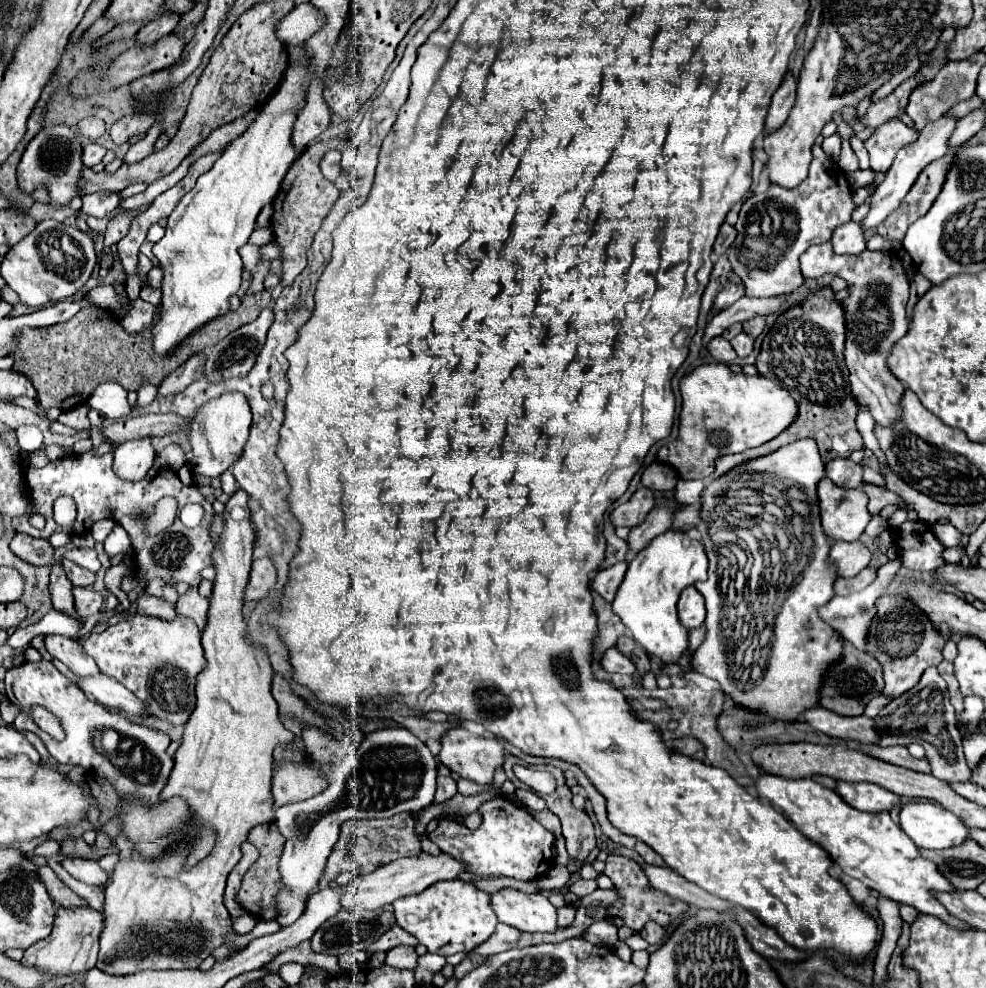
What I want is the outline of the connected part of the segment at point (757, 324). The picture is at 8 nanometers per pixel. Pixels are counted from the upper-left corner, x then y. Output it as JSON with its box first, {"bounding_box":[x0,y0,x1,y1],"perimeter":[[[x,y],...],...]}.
{"bounding_box":[743,317,765,339],"perimeter":[[[759,317],[759,319],[751,319],[751,321],[743,323],[743,331],[747,331],[747,335],[749,335],[751,339],[757,339],[757,337],[761,335],[763,327],[765,327],[765,317]]]}

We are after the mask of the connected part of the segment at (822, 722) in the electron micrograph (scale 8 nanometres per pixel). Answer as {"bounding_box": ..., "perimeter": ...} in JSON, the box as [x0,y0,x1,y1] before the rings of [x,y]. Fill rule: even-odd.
{"bounding_box":[801,705,875,743],"perimeter":[[[821,705],[805,709],[801,715],[803,715],[803,721],[807,721],[813,729],[817,729],[825,735],[857,739],[863,743],[875,743],[875,725],[865,715],[845,717],[845,715],[837,715],[835,711],[825,709]]]}

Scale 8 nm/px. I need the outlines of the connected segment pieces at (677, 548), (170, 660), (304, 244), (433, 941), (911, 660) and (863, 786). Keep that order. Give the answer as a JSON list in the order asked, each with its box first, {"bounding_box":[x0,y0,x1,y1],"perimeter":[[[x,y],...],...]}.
[{"bounding_box":[613,529,707,663],"perimeter":[[[669,529],[657,535],[637,557],[629,563],[623,583],[617,589],[613,611],[631,631],[633,639],[647,651],[657,655],[663,663],[675,659],[687,649],[687,629],[677,619],[677,599],[681,591],[699,579],[707,579],[707,555],[701,541],[691,541],[685,547],[685,531]]]},{"bounding_box":[83,615,203,725],"perimeter":[[[135,615],[129,621],[117,623],[107,627],[103,633],[93,633],[83,643],[87,655],[91,655],[97,663],[97,667],[115,677],[119,683],[123,683],[137,699],[145,703],[145,709],[149,715],[167,721],[171,725],[185,725],[191,711],[195,709],[195,681],[197,675],[203,671],[203,647],[201,647],[201,635],[193,619],[175,617],[173,621],[161,621],[151,619],[143,615]]]},{"bounding_box":[273,141,339,287],"perimeter":[[[323,141],[323,143],[309,145],[297,157],[297,161],[291,165],[291,169],[285,175],[281,189],[273,201],[273,207],[275,207],[273,233],[275,233],[277,243],[283,247],[283,277],[281,277],[283,287],[291,285],[293,279],[303,271],[305,261],[307,261],[307,251],[313,243],[313,237],[339,197],[339,189],[329,179],[325,179],[319,171],[319,161],[321,161],[323,153],[329,149],[335,149],[335,147],[337,147],[337,141]]]},{"bounding_box":[393,879,497,957],"perimeter":[[[461,879],[439,881],[423,893],[399,897],[393,903],[393,909],[399,927],[411,933],[431,953],[443,957],[475,949],[477,945],[489,939],[489,935],[495,931],[497,925],[497,917],[489,905],[489,893],[479,891],[473,887],[473,883]]]},{"bounding_box":[867,593,945,699],"perimeter":[[[893,593],[877,601],[877,615],[873,617],[867,633],[867,653],[873,655],[883,667],[885,697],[893,699],[903,695],[911,687],[915,687],[915,683],[919,681],[919,675],[927,667],[939,665],[943,661],[943,655],[941,655],[943,645],[945,645],[945,639],[937,635],[931,621],[911,601]]]},{"bounding_box":[835,781,901,811],"perimeter":[[[837,781],[835,789],[841,799],[859,809],[859,811],[883,811],[891,809],[893,805],[899,805],[901,799],[895,797],[895,793],[875,785],[875,783],[847,783],[847,781]]]}]

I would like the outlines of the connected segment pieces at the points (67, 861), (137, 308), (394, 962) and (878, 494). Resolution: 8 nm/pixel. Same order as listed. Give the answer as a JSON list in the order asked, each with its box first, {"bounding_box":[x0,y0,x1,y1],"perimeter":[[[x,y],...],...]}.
[{"bounding_box":[63,857,109,885],"perimeter":[[[65,857],[63,867],[67,869],[69,875],[75,879],[89,883],[89,885],[103,885],[109,879],[109,873],[101,869],[101,865],[95,859],[85,859],[85,857]]]},{"bounding_box":[121,299,157,335],"perimeter":[[[135,299],[131,313],[129,313],[125,319],[121,319],[121,325],[125,327],[127,333],[139,335],[141,331],[145,331],[145,329],[151,325],[151,321],[153,321],[153,317],[155,317],[155,311],[157,311],[155,305],[145,303],[145,301],[141,301],[141,299]]]},{"bounding_box":[387,945,417,971],"perimeter":[[[399,945],[395,949],[391,949],[387,953],[387,965],[391,967],[399,967],[399,969],[411,969],[415,971],[417,967],[417,953],[413,947],[405,947],[405,945]]]},{"bounding_box":[859,483,907,515],"perimeter":[[[863,483],[859,489],[869,497],[867,509],[869,509],[871,515],[879,515],[879,511],[881,511],[885,505],[889,505],[889,503],[901,503],[901,507],[907,507],[903,501],[897,499],[895,493],[887,491],[885,487],[879,487],[879,485],[873,485],[873,483]]]}]

